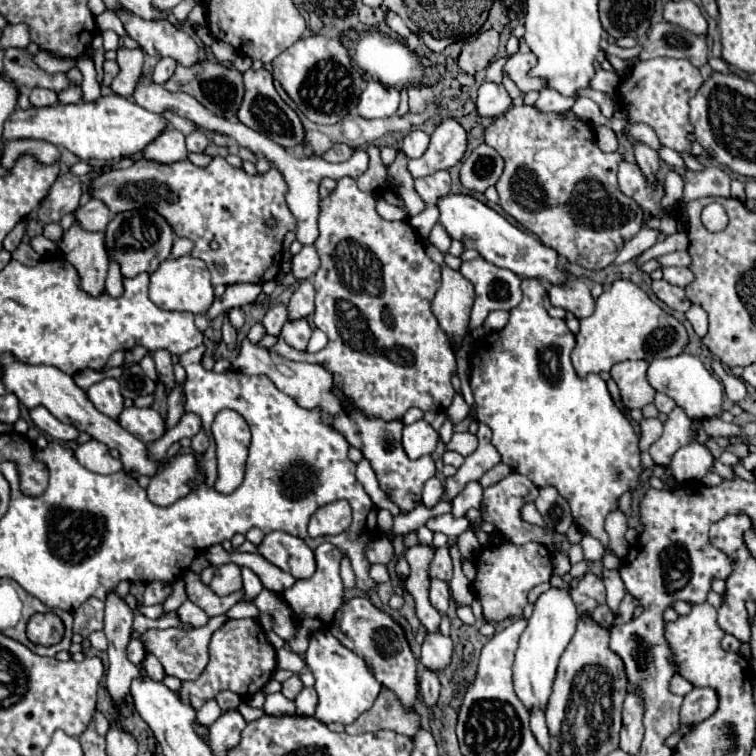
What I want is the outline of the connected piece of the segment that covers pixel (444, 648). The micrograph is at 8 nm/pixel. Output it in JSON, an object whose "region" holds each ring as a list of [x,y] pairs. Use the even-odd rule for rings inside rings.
{"region":[[[441,632],[427,634],[421,650],[421,666],[433,672],[441,672],[447,662],[451,662],[453,654],[453,642],[449,636],[443,636]]]}

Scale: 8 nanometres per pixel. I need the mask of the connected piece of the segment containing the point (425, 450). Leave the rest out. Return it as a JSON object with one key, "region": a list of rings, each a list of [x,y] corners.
{"region":[[[425,420],[409,424],[403,428],[403,448],[411,460],[417,460],[425,454],[431,454],[439,442],[437,432]]]}

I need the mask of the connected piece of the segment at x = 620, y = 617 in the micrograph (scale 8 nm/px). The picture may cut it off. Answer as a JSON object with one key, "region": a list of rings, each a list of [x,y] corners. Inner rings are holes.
{"region":[[[627,594],[627,596],[623,598],[623,602],[621,602],[621,606],[619,606],[617,614],[615,614],[613,624],[625,624],[625,622],[631,622],[631,620],[633,620],[635,604],[637,604],[637,600],[635,600],[631,594]]]}

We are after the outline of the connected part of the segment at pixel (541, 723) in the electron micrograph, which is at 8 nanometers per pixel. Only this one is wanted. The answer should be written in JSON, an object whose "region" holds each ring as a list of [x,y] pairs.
{"region":[[[535,708],[531,710],[531,730],[539,742],[539,746],[543,750],[549,750],[549,730],[547,730],[547,724],[545,724],[545,712]]]}

